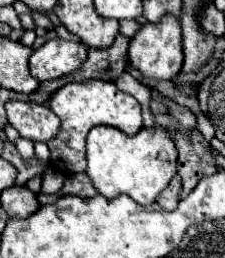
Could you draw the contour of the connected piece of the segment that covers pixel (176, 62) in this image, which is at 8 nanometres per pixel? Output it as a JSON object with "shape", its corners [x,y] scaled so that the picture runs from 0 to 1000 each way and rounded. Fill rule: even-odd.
{"shape":[[[724,66],[707,89],[644,89],[573,174],[573,252],[653,306],[769,306],[813,252],[804,190],[804,89],[778,66]]]}

